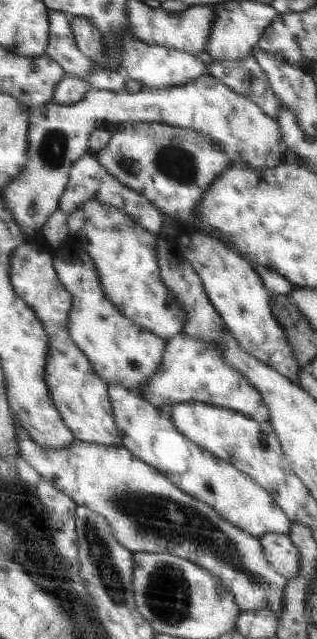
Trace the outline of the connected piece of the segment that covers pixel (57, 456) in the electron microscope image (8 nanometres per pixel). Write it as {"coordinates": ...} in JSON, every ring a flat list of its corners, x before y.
{"coordinates":[[16,424,17,430,17,445,19,446,20,456,23,457,23,460,27,461,27,464,35,470,35,472,39,473,41,478,45,478,47,482,51,482,53,486,57,486,63,494,67,494,70,496,78,506,85,506,89,508,89,510,93,510,93,512,97,512,102,514,109,526,113,530,113,535,117,542,127,548,127,550,133,551,134,553,169,553,184,559,189,560,189,562,193,562,193,564,197,564,202,568,205,568,210,574,213,574,213,577,216,577,218,581,225,586,235,598,235,603,239,606,241,612,243,611,253,611,253,610,271,610,273,613,277,615,277,620,279,620,279,616,281,616,281,606,283,594,288,584,289,580,284,578,281,574,278,574,273,568,270,566,270,563,267,560,267,556,265,556,265,548,263,548,263,544,261,544,259,537,253,536,253,534,249,534,249,532,245,532,241,527,235,526,231,524,231,522,227,522,216,510,213,510,211,506,209,506,205,502,201,502,197,500,194,496,183,492,180,488,177,488,162,472,159,472,157,469,154,469,150,464,135,458,129,450,125,447,117,447,117,446,109,446,102,445,97,443,83,443,81,441,74,441,70,444,70,446,63,448,49,448,43,447,43,445,39,445,39,443,35,443,33,441,33,437,27,433,25,428,18,426]]}

